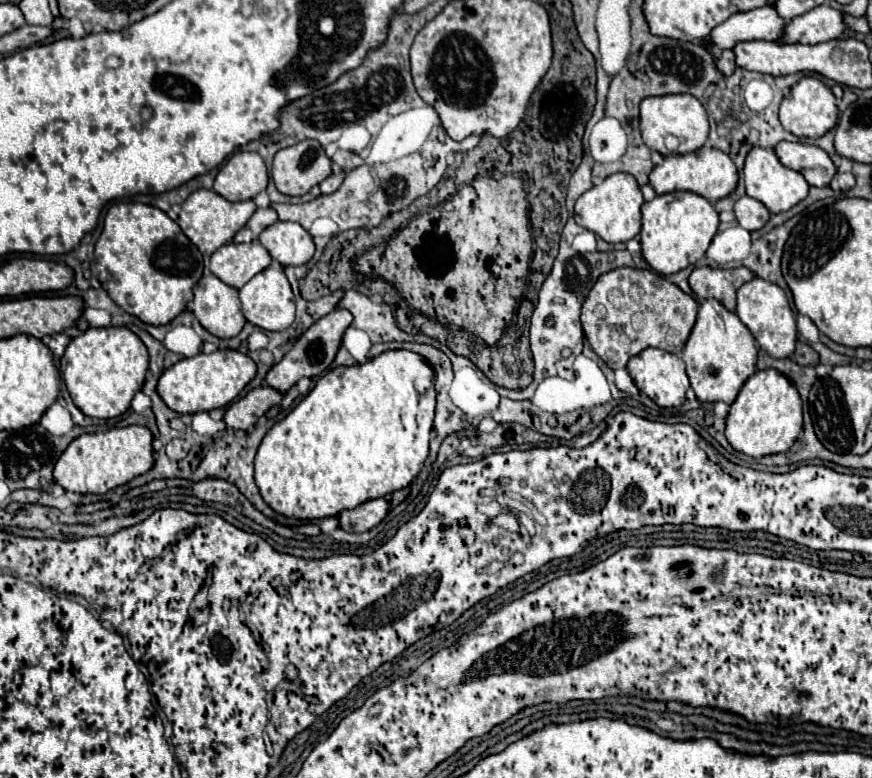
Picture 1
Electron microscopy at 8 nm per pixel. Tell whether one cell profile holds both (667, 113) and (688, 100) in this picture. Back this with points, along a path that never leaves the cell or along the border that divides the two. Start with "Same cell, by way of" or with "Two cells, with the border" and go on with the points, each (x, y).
Same cell, by way of (674, 100)

